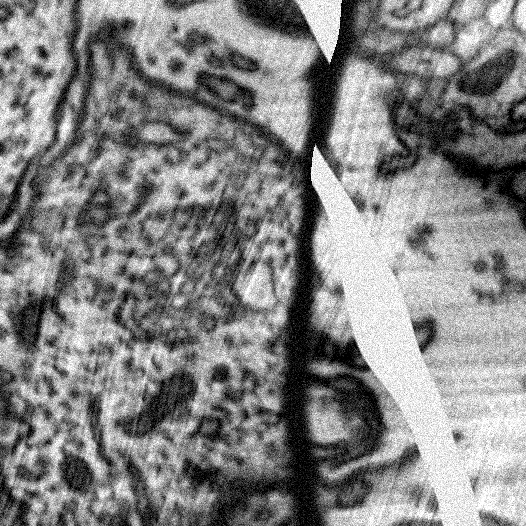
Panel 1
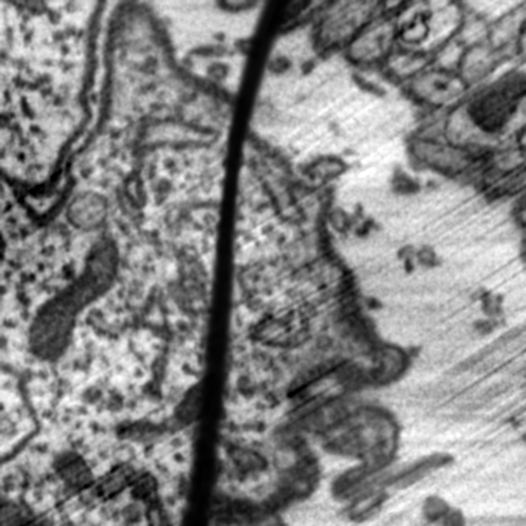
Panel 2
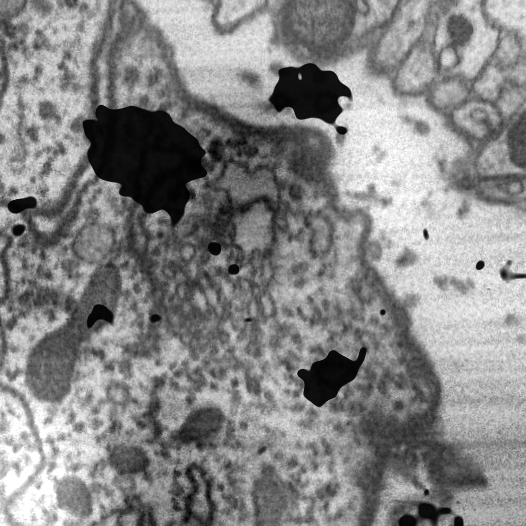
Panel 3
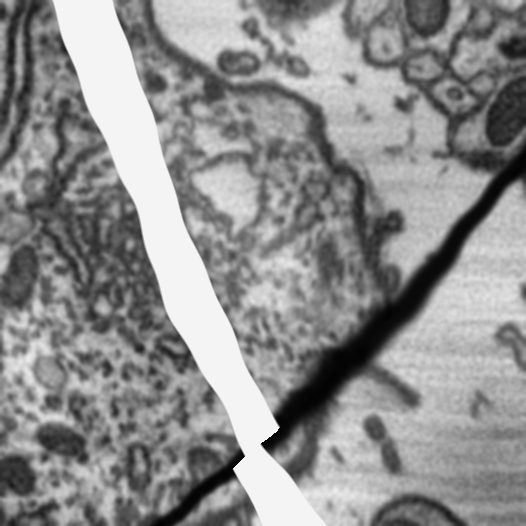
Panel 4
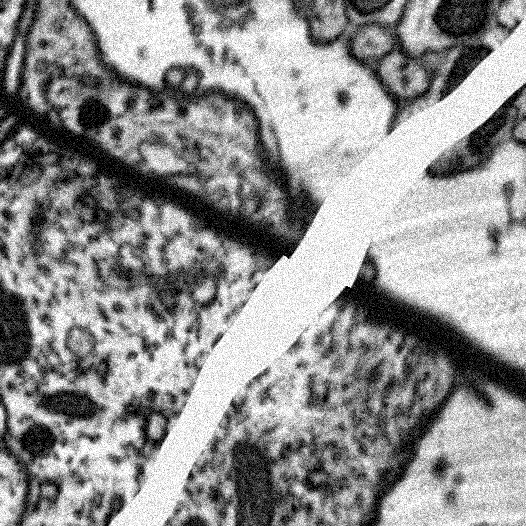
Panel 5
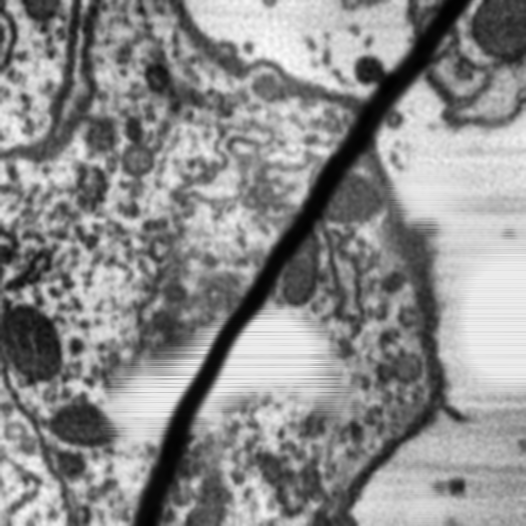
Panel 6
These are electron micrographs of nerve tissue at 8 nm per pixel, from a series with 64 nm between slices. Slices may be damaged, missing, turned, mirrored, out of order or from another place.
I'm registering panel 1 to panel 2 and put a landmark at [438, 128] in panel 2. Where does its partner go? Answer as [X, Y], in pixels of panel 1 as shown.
[433, 102]

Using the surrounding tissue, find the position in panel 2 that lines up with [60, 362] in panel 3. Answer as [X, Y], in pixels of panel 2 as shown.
[58, 329]

